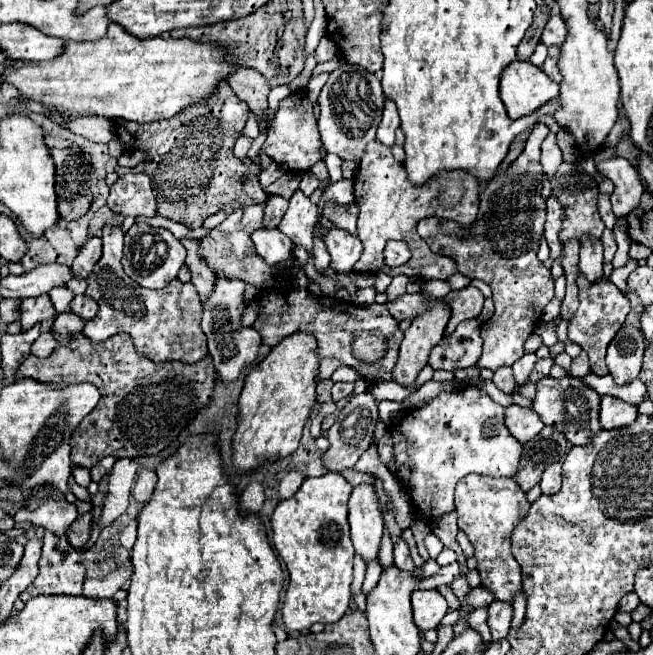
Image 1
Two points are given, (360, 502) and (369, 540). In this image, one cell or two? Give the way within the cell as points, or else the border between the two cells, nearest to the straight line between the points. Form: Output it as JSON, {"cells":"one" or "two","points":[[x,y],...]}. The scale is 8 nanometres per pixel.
{"cells":"one","points":[[367,517]]}

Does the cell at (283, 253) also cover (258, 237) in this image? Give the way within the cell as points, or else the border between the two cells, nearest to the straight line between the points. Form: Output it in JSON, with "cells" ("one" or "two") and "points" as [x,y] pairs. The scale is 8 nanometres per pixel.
{"cells":"one","points":[[271,241]]}

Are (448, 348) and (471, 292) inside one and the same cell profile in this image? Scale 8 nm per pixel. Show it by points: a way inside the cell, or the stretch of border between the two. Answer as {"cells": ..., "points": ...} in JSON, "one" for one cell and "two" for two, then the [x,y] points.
{"cells":"two","points":[[449,336],[455,332],[455,329],[457,328],[457,325],[459,323],[465,322],[466,320],[473,320],[477,318]]}

